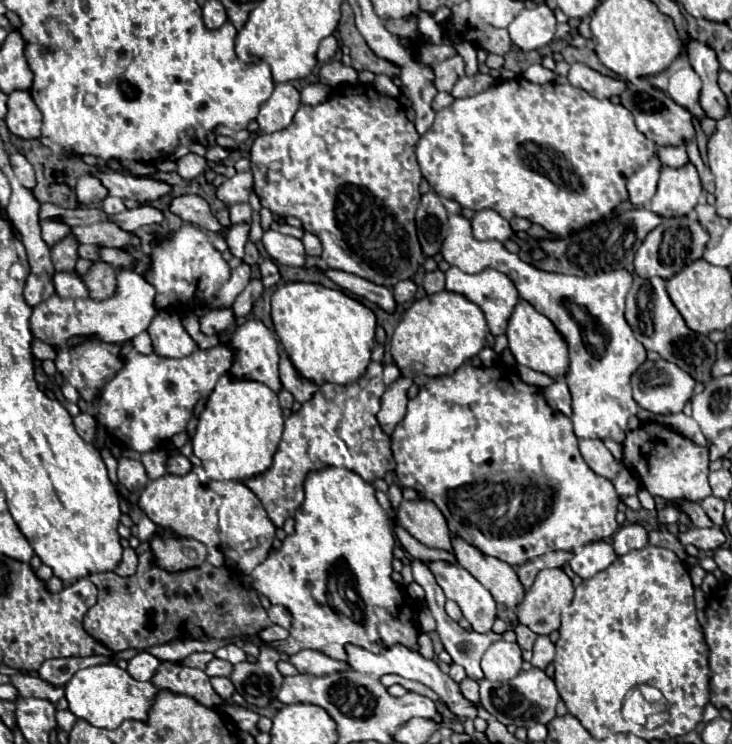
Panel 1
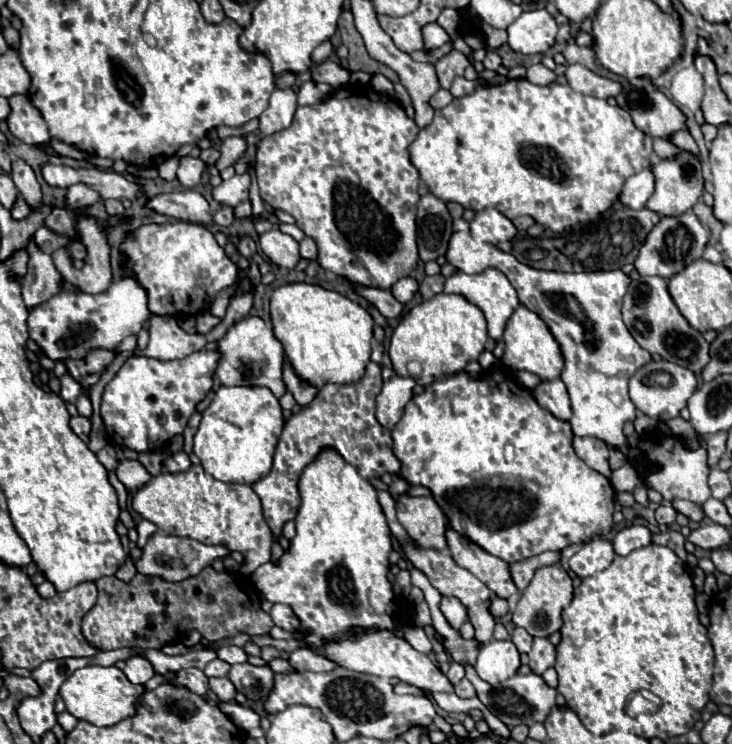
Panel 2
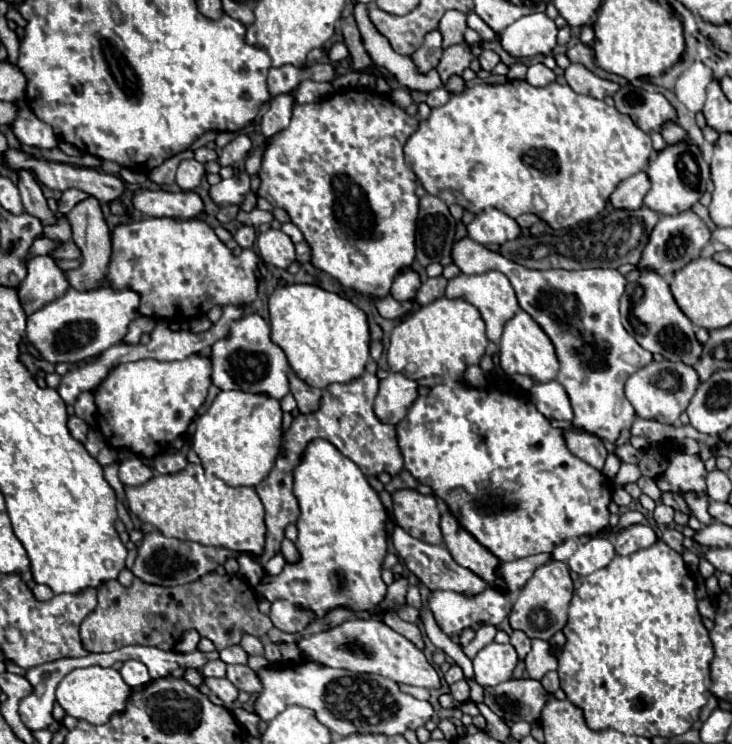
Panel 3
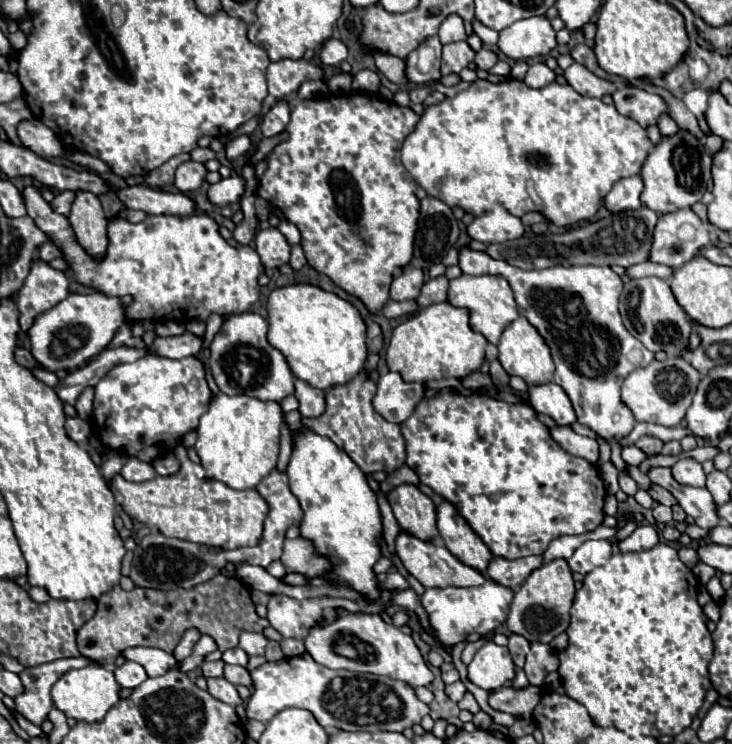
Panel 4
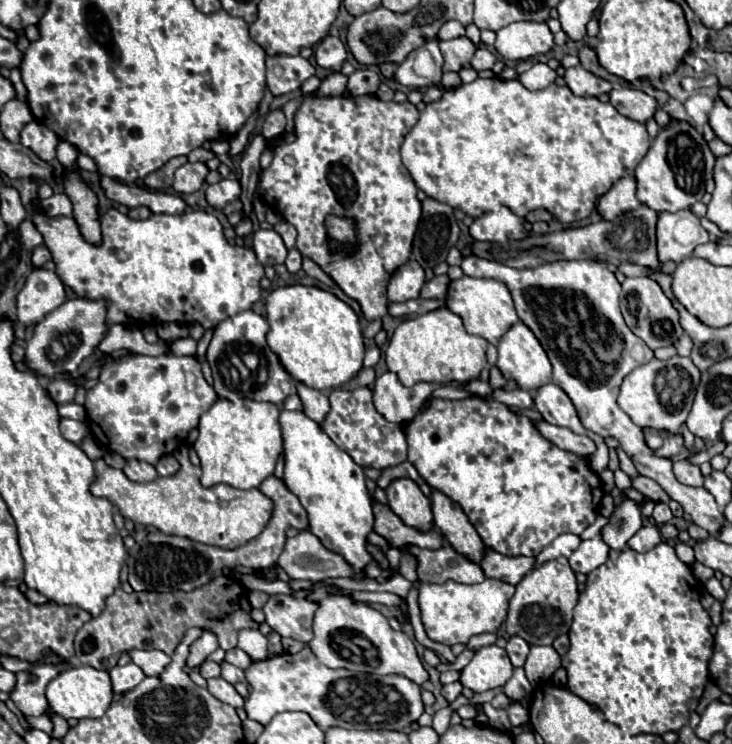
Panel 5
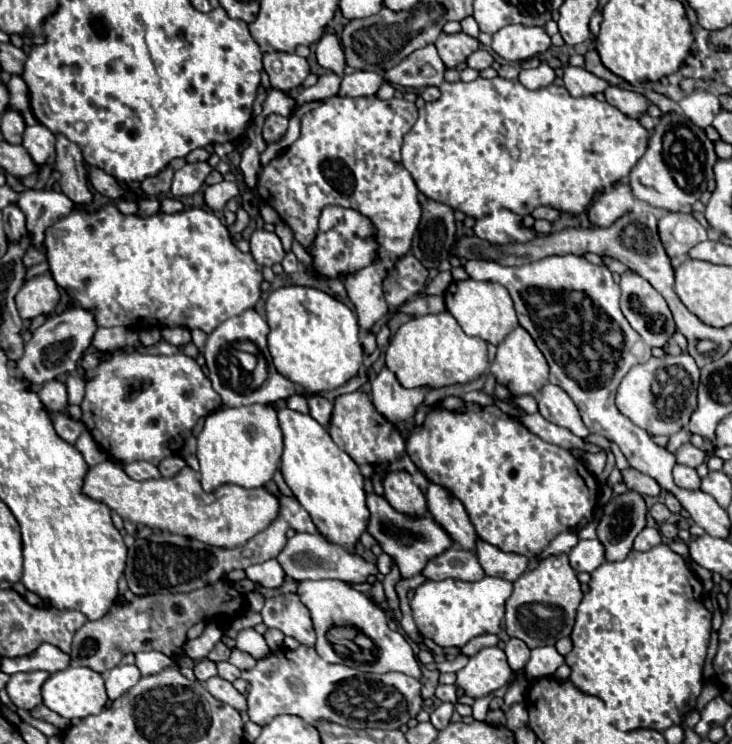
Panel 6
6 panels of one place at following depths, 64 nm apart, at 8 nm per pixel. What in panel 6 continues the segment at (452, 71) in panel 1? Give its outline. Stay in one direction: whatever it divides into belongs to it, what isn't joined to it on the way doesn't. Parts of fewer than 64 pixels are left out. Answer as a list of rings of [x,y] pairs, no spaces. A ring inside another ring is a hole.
[[[464,32],[458,34],[440,34],[438,40],[434,42],[438,48],[438,54],[444,62],[446,68],[456,68],[458,64],[466,62],[466,58],[480,48],[480,42],[476,38],[470,38]]]

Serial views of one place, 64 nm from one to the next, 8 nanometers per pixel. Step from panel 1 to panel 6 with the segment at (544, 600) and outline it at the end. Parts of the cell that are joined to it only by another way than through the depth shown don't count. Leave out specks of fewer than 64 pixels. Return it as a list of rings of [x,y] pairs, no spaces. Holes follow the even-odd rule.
[[[550,556],[538,564],[538,568],[524,572],[514,582],[514,592],[506,602],[506,632],[510,638],[520,638],[528,648],[554,644],[558,638],[570,636],[576,608],[582,600],[580,582],[576,572],[568,564],[568,556]]]

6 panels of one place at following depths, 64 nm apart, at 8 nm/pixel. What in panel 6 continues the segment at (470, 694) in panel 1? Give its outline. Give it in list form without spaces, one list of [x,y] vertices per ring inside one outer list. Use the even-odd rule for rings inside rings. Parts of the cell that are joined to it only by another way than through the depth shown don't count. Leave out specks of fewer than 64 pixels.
[[[456,684],[438,686],[436,688],[436,698],[440,698],[442,702],[456,702],[456,692],[458,692],[458,686]]]

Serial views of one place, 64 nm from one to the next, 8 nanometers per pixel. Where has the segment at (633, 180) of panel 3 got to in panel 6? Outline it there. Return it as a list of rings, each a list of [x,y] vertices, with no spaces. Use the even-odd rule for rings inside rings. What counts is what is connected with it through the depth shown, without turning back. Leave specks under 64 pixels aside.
[[[616,184],[610,192],[600,194],[588,214],[590,214],[590,222],[596,226],[610,226],[614,220],[618,220],[620,216],[624,216],[626,212],[630,212],[634,208],[634,196],[632,196],[632,188],[628,188],[628,184]]]

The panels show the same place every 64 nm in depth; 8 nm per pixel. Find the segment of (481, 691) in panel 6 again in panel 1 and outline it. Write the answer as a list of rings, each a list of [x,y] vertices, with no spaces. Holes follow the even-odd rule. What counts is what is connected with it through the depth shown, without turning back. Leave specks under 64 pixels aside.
[[[494,642],[482,656],[484,676],[492,682],[512,680],[522,670],[522,648],[516,642]]]

